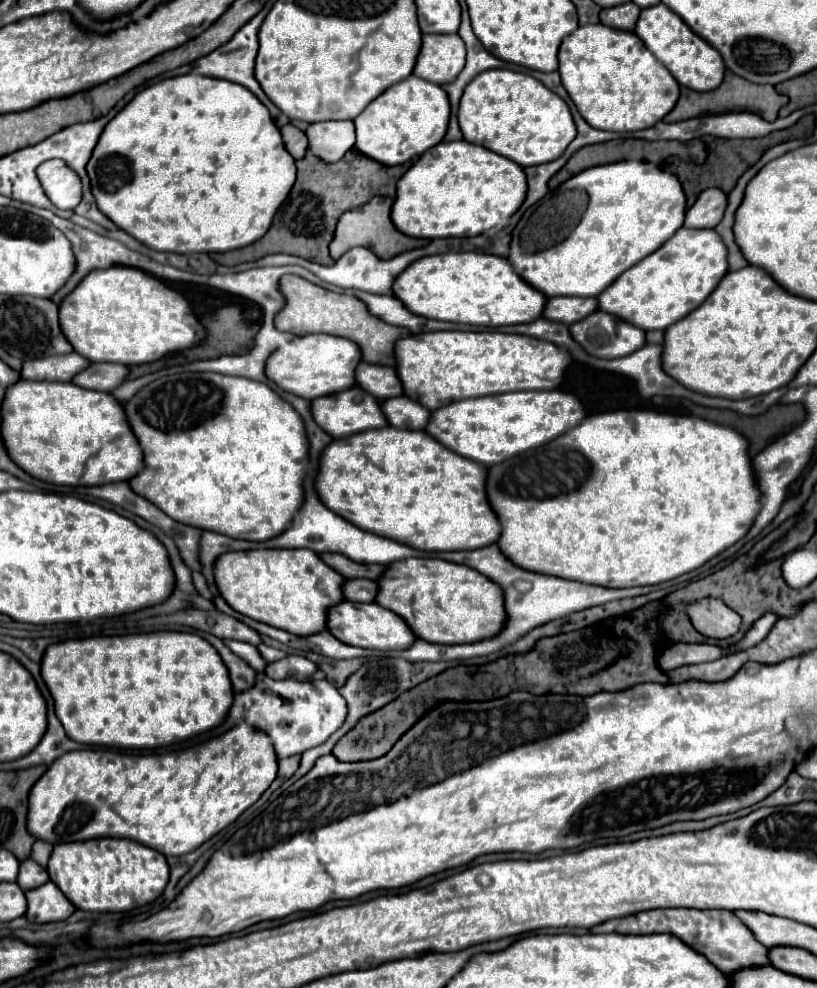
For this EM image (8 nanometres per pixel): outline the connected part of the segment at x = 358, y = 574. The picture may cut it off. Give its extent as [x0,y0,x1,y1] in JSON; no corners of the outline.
[320,554,386,580]

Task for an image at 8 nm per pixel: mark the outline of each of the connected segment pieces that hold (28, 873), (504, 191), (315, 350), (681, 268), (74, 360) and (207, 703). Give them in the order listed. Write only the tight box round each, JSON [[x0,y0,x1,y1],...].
[[18,860,48,892],[392,140,526,238],[266,334,360,400],[598,228,728,330],[22,352,90,382],[42,632,234,750]]

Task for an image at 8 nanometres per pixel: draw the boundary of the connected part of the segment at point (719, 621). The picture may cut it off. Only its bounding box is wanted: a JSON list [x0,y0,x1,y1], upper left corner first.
[686,598,740,638]

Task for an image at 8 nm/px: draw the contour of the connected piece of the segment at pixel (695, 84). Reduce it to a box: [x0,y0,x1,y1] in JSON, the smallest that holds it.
[634,2,726,92]

